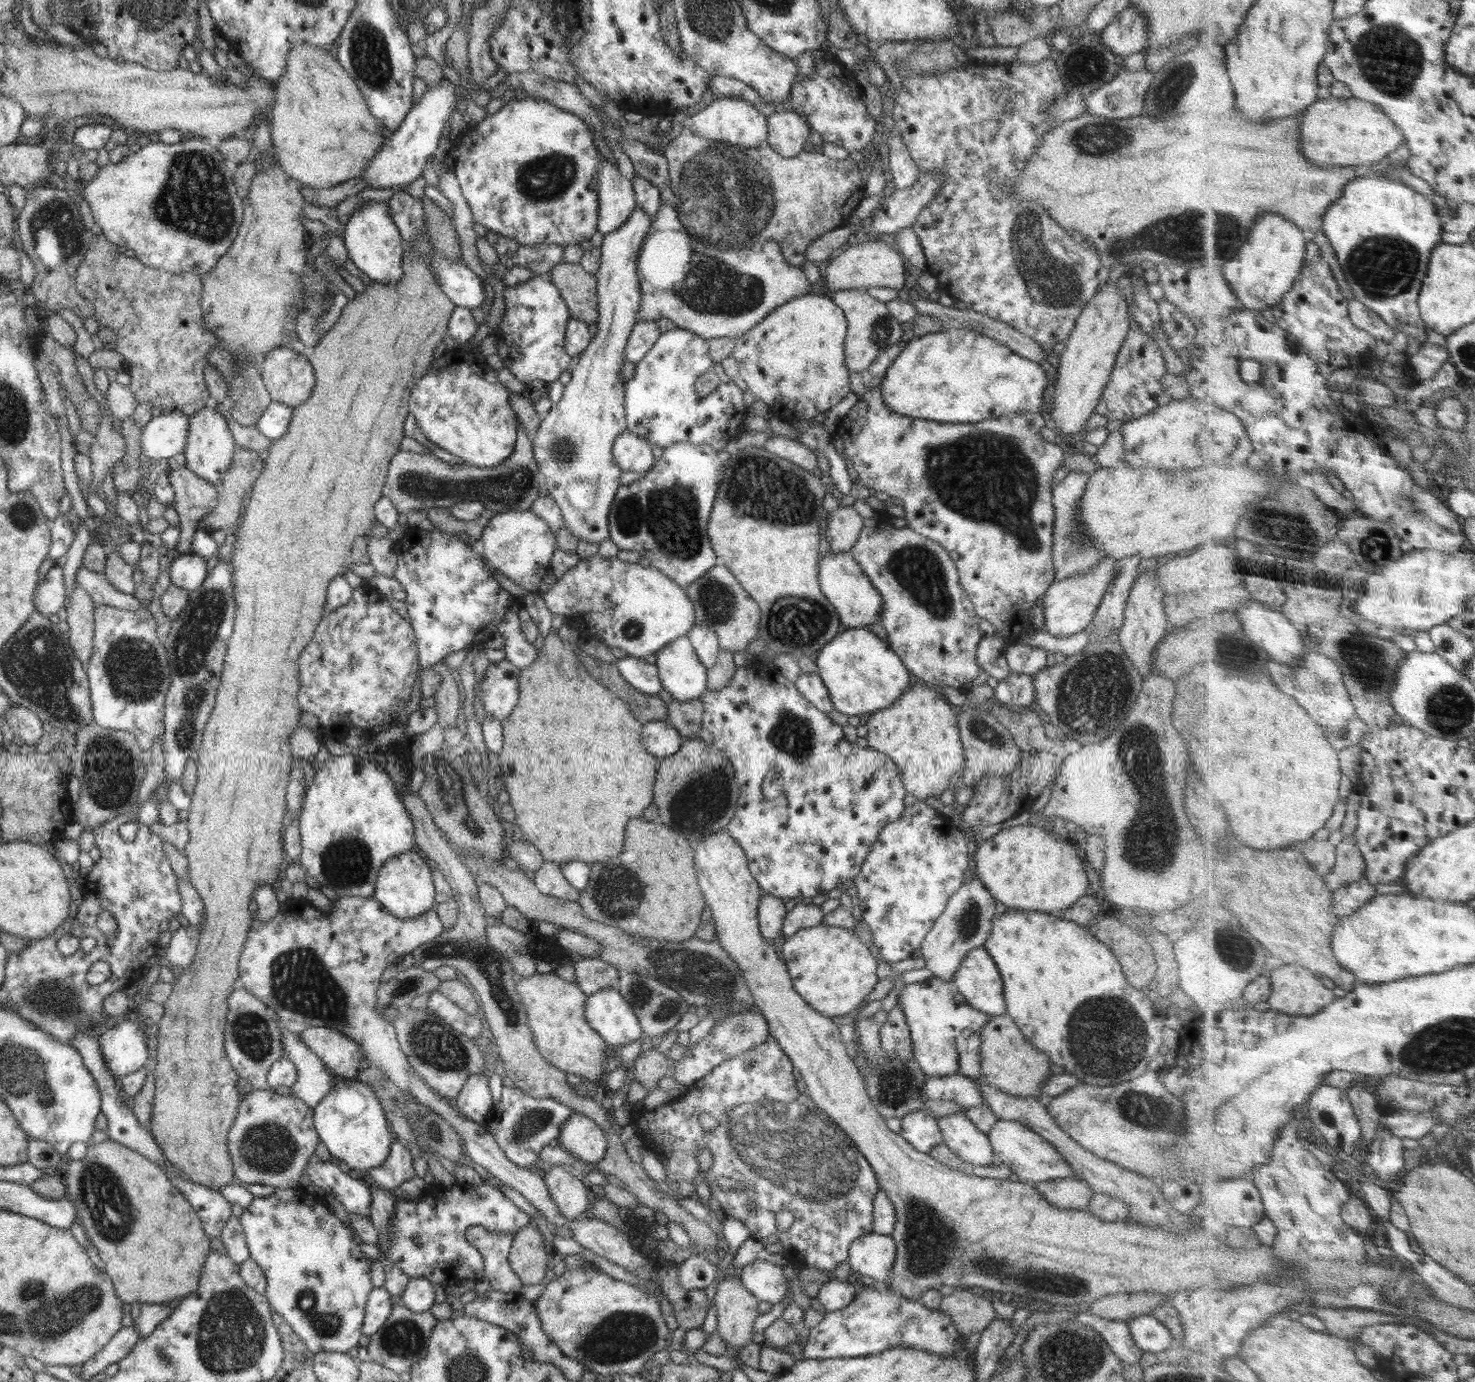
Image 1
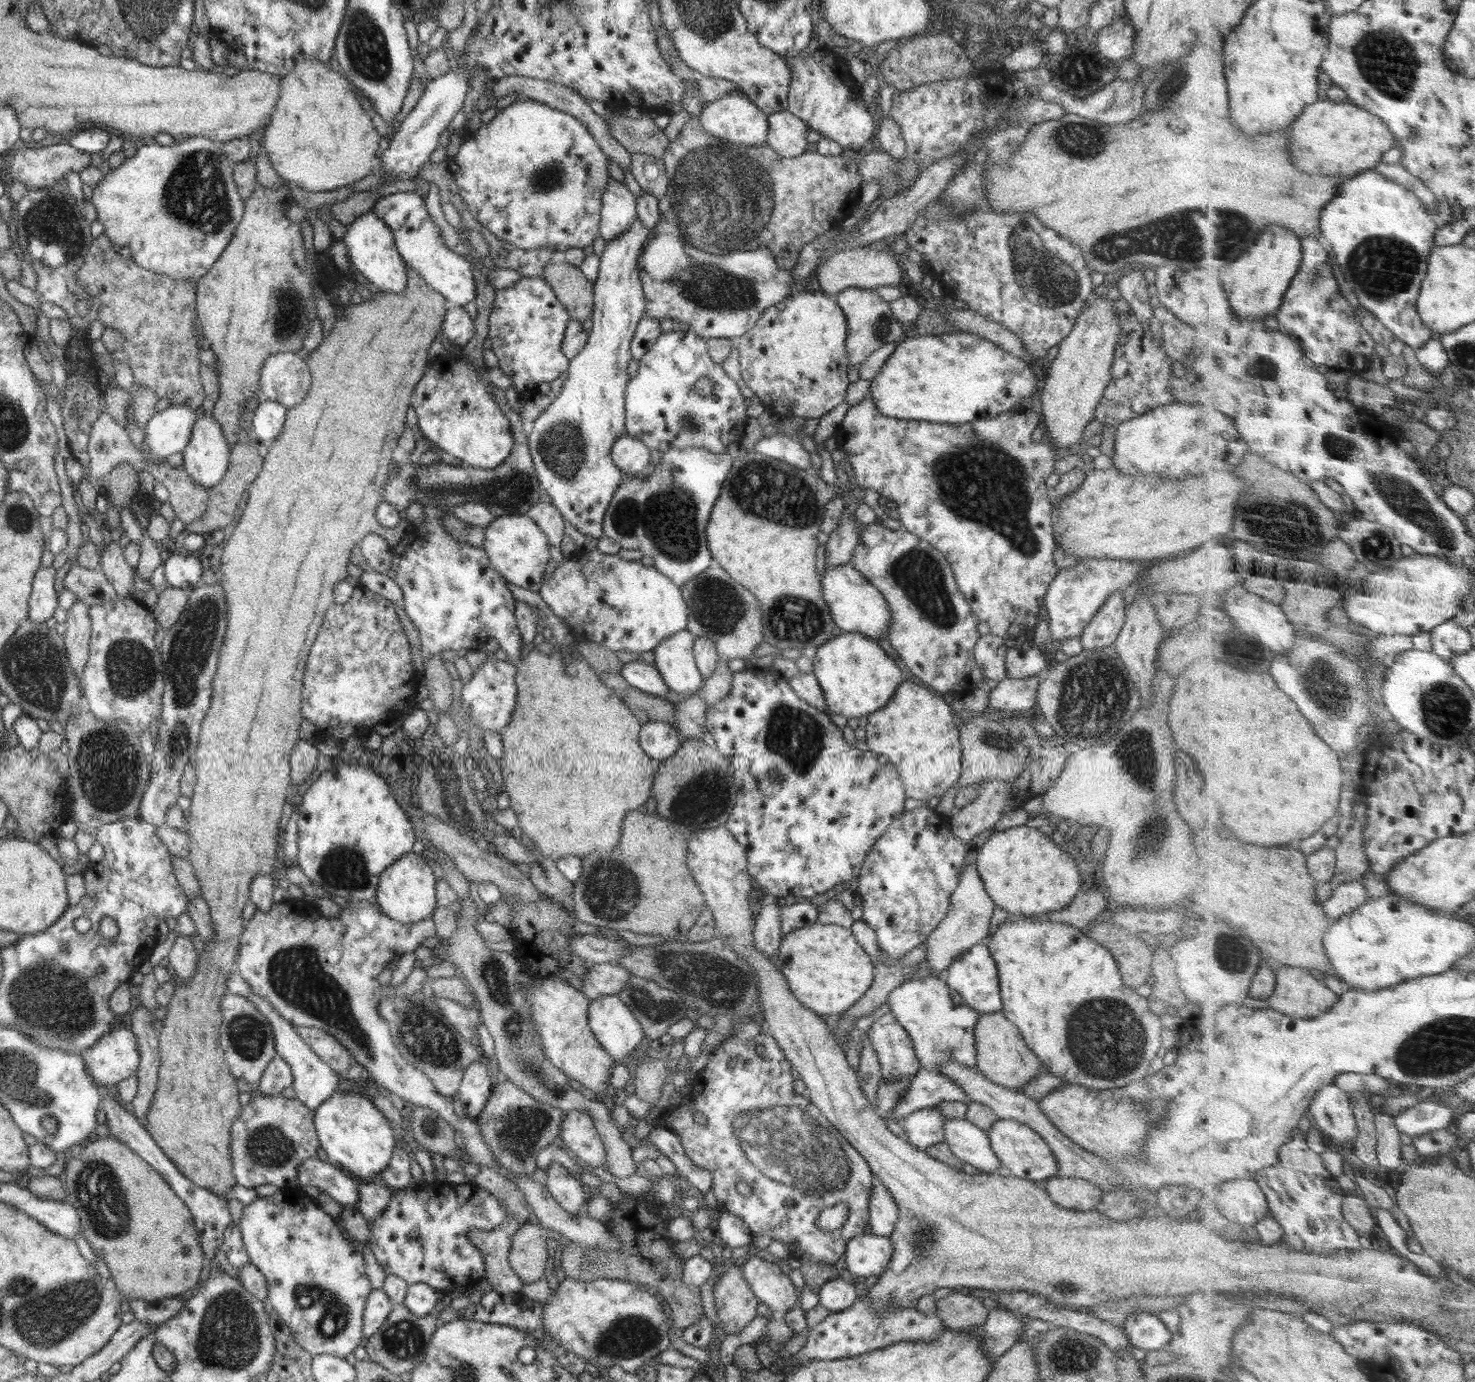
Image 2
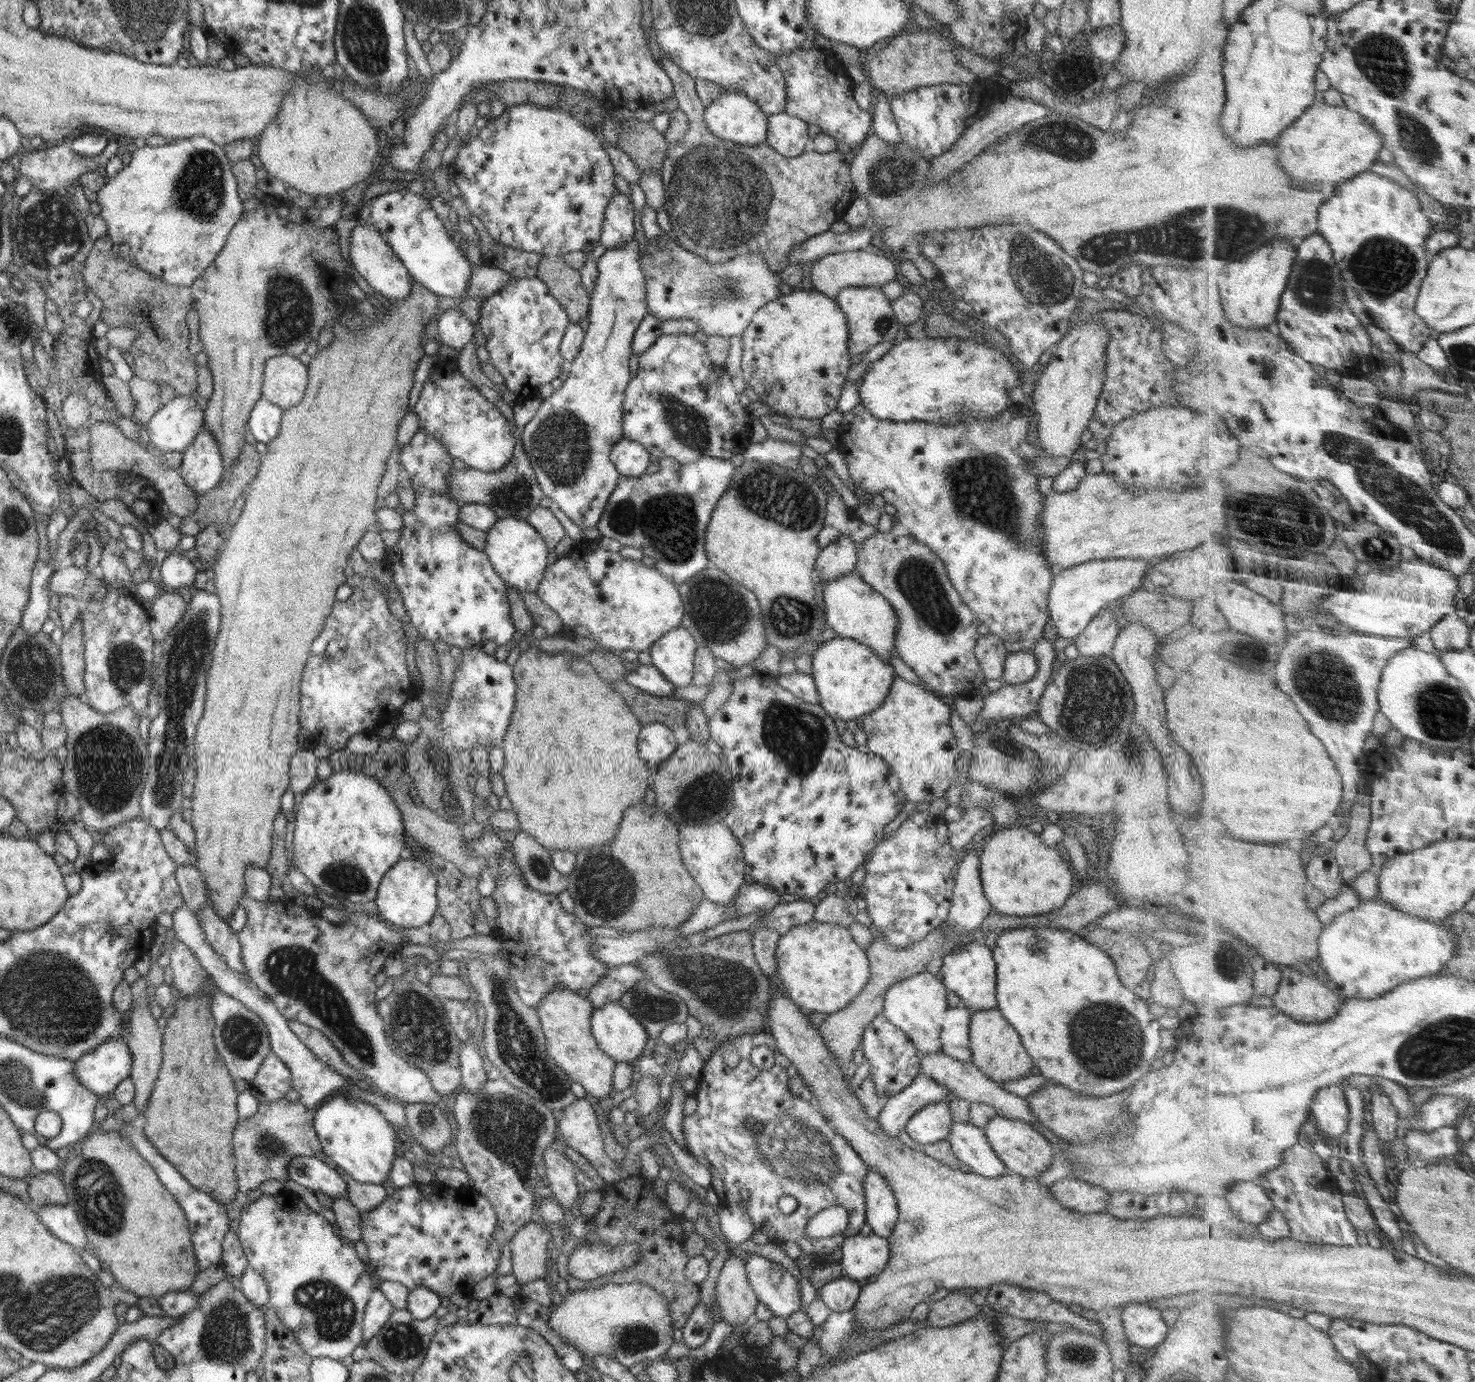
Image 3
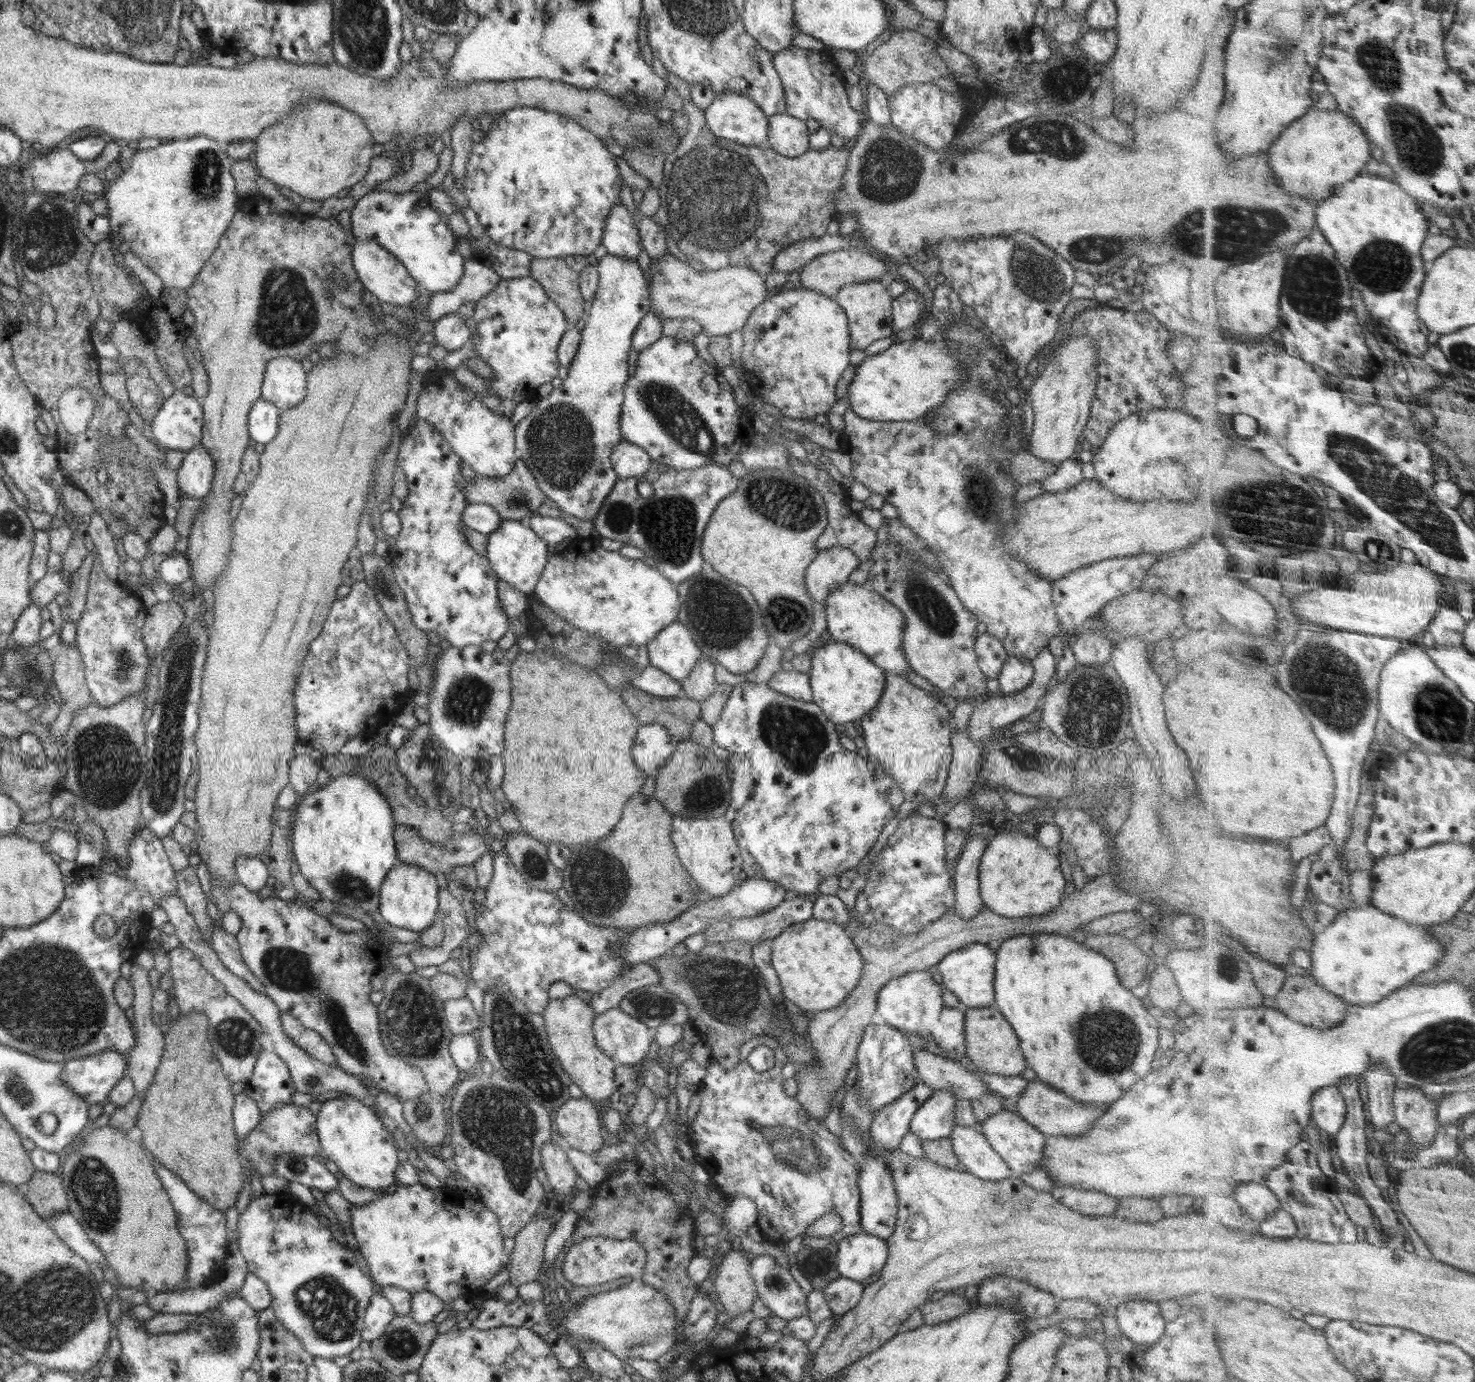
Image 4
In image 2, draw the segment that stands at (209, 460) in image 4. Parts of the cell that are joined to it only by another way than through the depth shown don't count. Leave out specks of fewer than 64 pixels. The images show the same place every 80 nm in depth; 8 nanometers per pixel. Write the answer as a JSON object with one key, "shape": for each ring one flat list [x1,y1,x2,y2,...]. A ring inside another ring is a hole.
{"shape":[[203,412,194,423,188,446,183,454,182,468,204,488,216,486,230,464,232,445,225,439,220,423,211,412]]}

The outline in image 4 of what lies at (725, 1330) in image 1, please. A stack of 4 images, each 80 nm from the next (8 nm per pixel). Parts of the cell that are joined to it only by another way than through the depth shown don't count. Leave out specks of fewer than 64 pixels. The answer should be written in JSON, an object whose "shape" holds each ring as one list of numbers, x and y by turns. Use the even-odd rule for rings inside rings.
{"shape":[[729,1249,719,1264,715,1289,717,1301,731,1317,751,1311,757,1290,750,1274,750,1256]]}

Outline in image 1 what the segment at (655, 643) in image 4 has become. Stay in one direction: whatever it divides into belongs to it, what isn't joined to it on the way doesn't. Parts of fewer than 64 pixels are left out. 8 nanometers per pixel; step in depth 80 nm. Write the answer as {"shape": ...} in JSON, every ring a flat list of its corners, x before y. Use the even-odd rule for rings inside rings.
{"shape":[[688,635,668,642,656,654,655,664,660,683,673,699,701,699,707,690,707,668,698,659]]}

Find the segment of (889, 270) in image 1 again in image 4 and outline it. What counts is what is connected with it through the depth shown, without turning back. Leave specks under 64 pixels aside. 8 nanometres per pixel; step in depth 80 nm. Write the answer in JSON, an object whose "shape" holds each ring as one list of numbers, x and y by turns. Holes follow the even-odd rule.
{"shape":[[846,247,840,250,827,252,813,258,806,266,800,270,800,284,801,288,818,291,819,293,825,294,827,297,835,298,837,292,841,289,841,286,860,283,860,282,880,282,881,278,887,276,888,270,884,261,876,259,869,255,866,250,858,250,854,247]]}

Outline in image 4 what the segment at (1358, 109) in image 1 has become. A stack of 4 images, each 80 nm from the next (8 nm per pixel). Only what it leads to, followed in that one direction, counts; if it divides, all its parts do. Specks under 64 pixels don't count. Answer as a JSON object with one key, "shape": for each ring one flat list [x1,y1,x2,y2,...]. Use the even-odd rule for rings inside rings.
{"shape":[[1312,108,1285,130,1269,152,1282,187,1298,196,1315,195,1324,202,1338,185,1346,185,1365,172,1374,160,1372,147,1369,132,1356,118,1342,110]]}

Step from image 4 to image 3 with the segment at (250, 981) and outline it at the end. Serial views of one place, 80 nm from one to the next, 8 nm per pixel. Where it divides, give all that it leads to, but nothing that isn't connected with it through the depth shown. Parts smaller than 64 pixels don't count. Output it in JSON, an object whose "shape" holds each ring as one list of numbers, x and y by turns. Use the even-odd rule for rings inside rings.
{"shape":[[208,904,194,914,212,950,219,954,231,969,240,974,247,974,247,968,242,962,241,944,237,933,230,928,230,925,225,923,223,918]]}

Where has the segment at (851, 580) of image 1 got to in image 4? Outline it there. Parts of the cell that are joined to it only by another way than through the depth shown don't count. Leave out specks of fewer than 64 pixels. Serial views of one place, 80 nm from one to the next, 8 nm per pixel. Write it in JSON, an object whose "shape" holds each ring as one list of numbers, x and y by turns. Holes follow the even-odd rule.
{"shape":[[844,582,837,590,831,590,824,602,828,629,826,637,830,642,844,642,862,651,874,665,886,673,905,677,911,670,902,652,902,631,904,617,902,612,881,594,868,588,866,584,852,585]]}

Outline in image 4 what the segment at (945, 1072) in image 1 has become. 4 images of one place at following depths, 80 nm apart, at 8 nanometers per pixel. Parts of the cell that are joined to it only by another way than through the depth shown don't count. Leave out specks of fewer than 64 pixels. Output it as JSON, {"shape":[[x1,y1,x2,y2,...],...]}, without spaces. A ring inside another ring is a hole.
{"shape":[[929,971,909,972,891,978,877,994,877,1012,885,1022,911,1035,919,1036,923,1041,932,1041,929,1028,938,1020,940,1010,944,1008,942,994,944,988,937,976]]}

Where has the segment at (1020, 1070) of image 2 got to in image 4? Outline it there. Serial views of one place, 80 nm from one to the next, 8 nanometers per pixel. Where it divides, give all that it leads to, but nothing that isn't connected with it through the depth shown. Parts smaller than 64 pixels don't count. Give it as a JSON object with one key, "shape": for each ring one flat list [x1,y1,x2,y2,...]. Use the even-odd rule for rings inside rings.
{"shape":[[996,1006,984,1008,963,1007,965,1014,965,1045,967,1057,988,1074,1020,1075,1028,1062,1022,1054,1018,1037,1010,1023]]}

